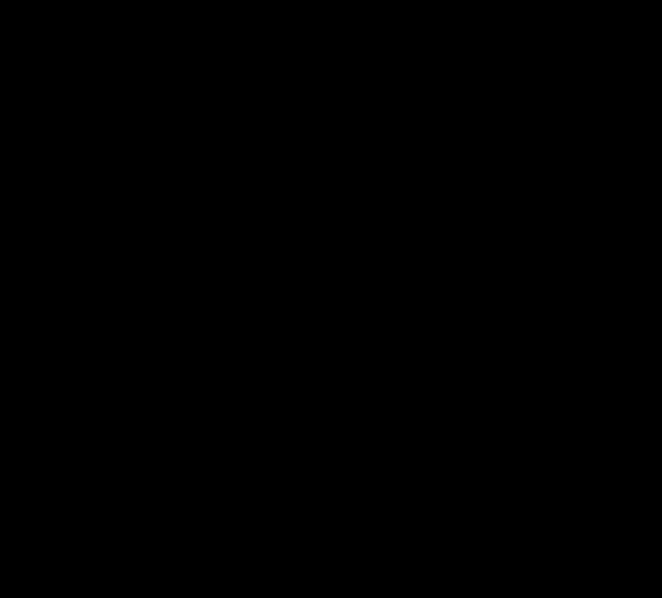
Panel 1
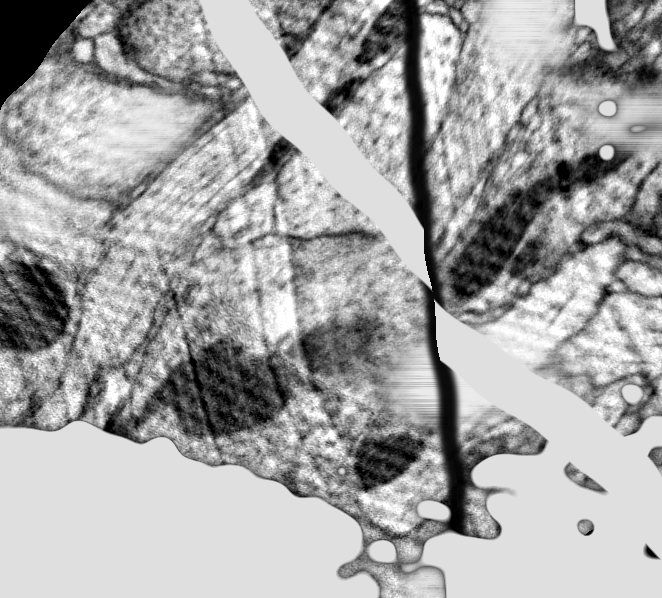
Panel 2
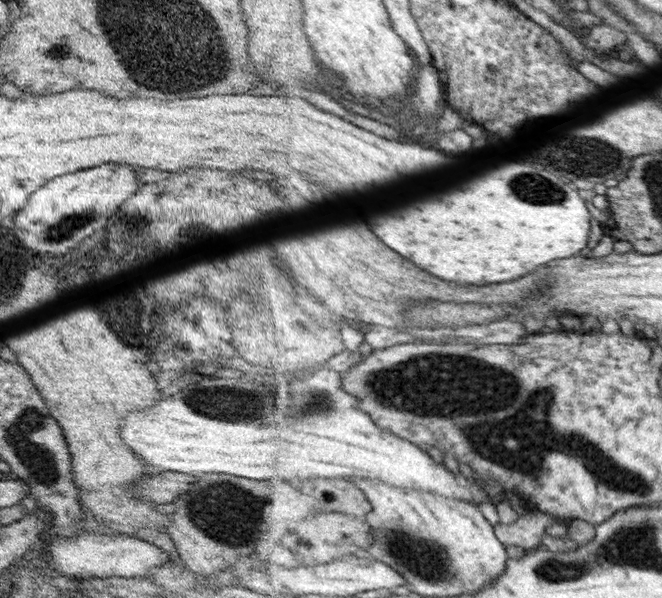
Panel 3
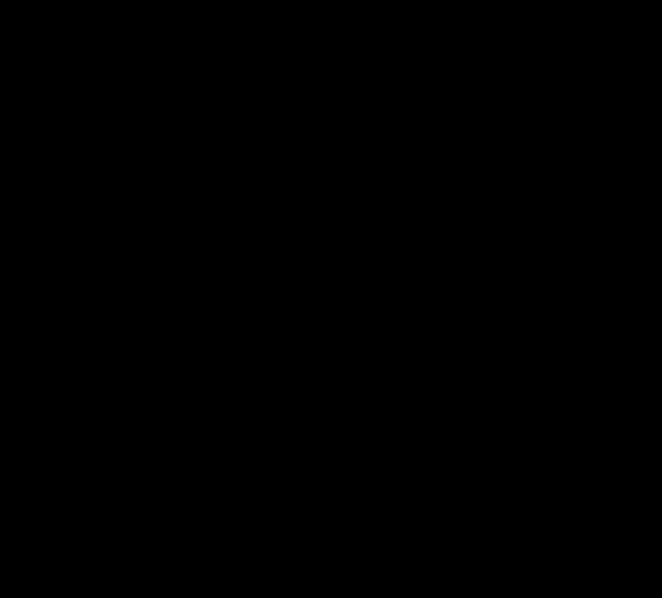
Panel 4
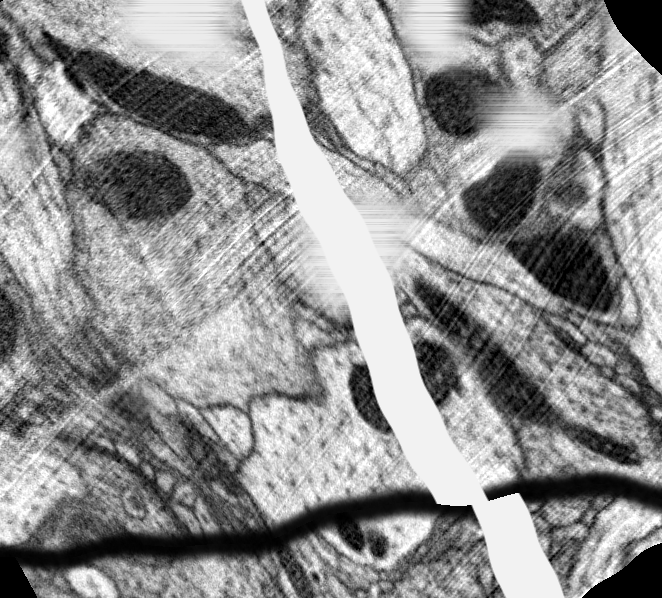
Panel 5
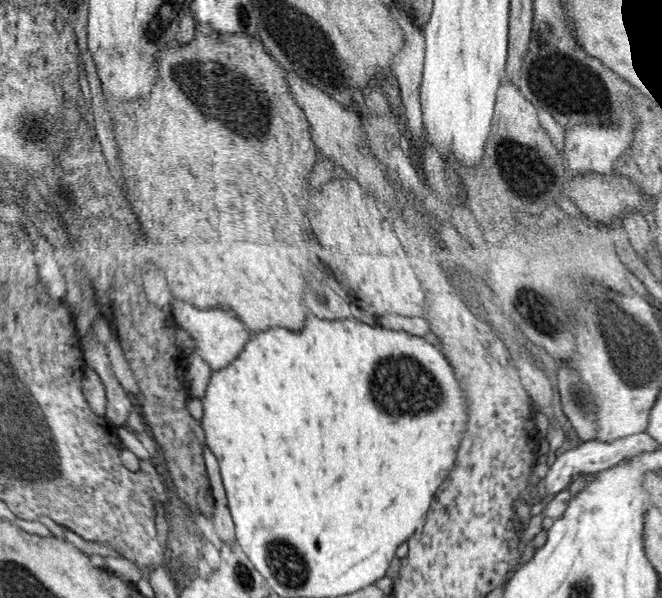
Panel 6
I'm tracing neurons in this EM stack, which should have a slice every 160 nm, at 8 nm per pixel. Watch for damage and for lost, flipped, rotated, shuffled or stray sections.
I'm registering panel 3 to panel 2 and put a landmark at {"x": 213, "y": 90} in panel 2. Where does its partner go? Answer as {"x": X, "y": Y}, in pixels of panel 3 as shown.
{"x": 456, "y": 116}

